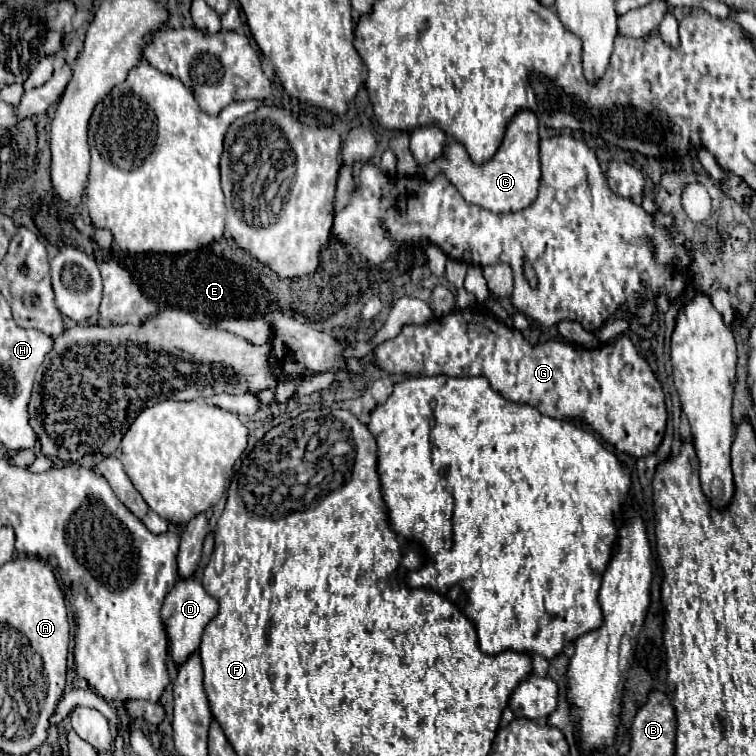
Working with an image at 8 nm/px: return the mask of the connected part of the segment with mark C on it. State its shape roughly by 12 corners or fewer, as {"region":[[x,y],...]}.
{"region":[[517,111],[491,161],[459,141],[419,169],[445,173],[467,203],[529,207],[539,189],[539,119]]}

